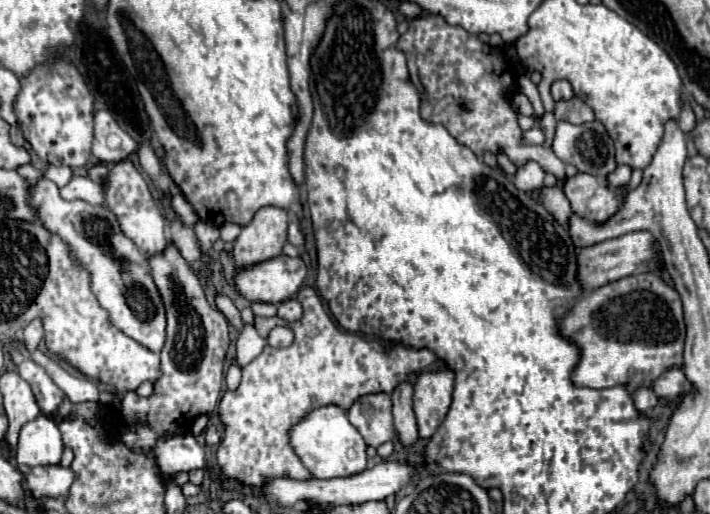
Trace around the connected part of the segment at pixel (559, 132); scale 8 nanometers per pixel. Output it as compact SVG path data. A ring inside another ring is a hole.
M560 121L556 125L552 151L556 153L558 159L574 165L580 173L588 173L594 177L608 177L618 167L616 157L614 157L614 143L600 121L592 121L586 125L572 125L568 121ZM572 153L574 153L574 157L572 157Z

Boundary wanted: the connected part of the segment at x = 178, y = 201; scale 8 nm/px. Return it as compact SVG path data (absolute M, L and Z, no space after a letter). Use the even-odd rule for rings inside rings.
M180 193L172 197L172 205L174 205L174 211L182 217L182 221L186 221L186 225L192 225L192 223L198 221L198 215L194 213L192 205Z

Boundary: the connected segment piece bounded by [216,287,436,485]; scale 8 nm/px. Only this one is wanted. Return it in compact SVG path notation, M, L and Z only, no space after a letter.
M302 287L298 301L302 303L304 315L294 323L280 317L256 317L258 333L266 337L276 325L286 325L294 331L294 343L284 349L266 345L264 351L242 369L240 387L226 391L218 405L220 421L226 425L226 435L216 453L218 465L226 477L238 477L238 481L246 481L246 485L262 485L266 477L310 479L310 471L290 445L294 425L324 405L348 409L368 393L392 393L408 373L426 369L436 361L428 349L414 351L394 345L388 353L378 341L368 341L346 331L342 333L312 287Z

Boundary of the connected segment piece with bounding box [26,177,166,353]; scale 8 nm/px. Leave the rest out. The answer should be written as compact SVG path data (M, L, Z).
M40 177L36 181L32 181L28 185L28 207L36 211L38 221L54 235L58 235L68 247L70 247L70 255L72 259L82 265L88 273L90 273L90 289L92 295L96 297L96 301L100 303L102 309L108 311L110 315L110 323L114 327L118 327L122 333L126 333L128 337L132 337L134 341L138 341L140 345L144 345L146 349L160 353L164 343L166 343L166 309L164 309L164 301L158 293L158 287L152 279L150 273L150 265L148 265L148 257L122 233L122 227L116 219L116 215L106 207L106 205L90 205L86 201L66 201L60 197L58 187Z

